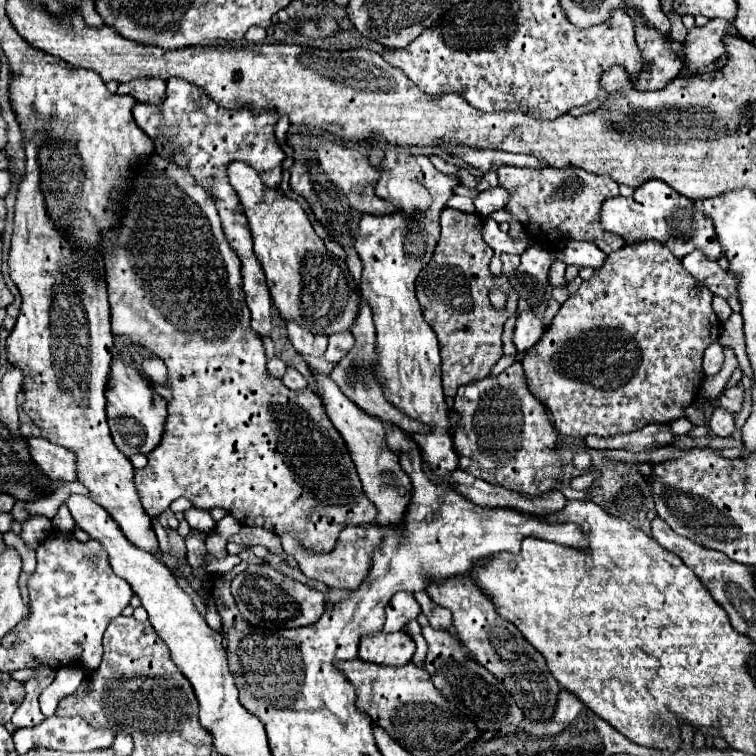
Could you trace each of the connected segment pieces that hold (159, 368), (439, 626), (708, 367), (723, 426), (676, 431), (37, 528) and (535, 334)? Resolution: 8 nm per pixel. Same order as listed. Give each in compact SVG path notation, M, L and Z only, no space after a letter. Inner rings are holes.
M146 358L142 362L142 372L147 375L152 381L163 384L167 380L167 367L160 358ZM148 368L148 370L146 370Z
M418 592L414 596L416 596L416 600L418 600L420 608L422 608L422 614L428 618L428 622L430 622L430 626L434 630L450 630L452 614L446 608L434 604L432 598L426 592Z
M714 342L710 348L706 348L706 352L704 352L704 372L706 372L706 376L718 374L720 368L722 368L722 360L724 360L724 354L722 354L722 346L718 342Z
M716 408L710 418L710 430L716 436L730 436L734 432L734 416L724 408Z
M682 417L678 420L672 421L670 427L674 435L680 436L687 435L695 426L686 417Z
M28 516L28 520L22 524L20 538L30 550L36 550L38 544L42 544L42 540L50 534L50 530L52 522L46 516Z
M528 310L518 316L514 334L512 334L512 342L514 342L516 350L522 354L522 352L530 350L540 340L542 334L544 334L544 322L538 318L536 312Z

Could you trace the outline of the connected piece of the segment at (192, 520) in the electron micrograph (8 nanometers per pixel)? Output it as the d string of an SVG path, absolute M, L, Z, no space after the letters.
M190 508L184 512L184 518L186 522L190 524L190 528L194 530L200 530L200 532L212 532L216 528L216 522L214 518L210 516L208 510L200 510L200 508Z

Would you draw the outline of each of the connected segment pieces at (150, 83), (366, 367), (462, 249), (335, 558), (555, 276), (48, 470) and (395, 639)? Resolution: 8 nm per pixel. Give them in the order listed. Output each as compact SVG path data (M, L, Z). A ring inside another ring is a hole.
M130 80L118 86L118 94L128 94L136 102L146 104L160 104L166 96L166 82L164 80Z
M362 302L360 306L360 314L352 326L352 334L354 334L354 348L346 354L346 358L342 358L336 368L330 372L330 378L338 384L338 388L342 390L342 394L346 394L358 408L362 408L366 414L370 416L378 416L380 420L386 420L386 422L392 422L396 426L400 426L406 434L414 434L414 432L428 432L430 428L424 426L422 422L418 420L412 420L408 418L404 412L400 412L396 406L392 406L386 398L384 398L384 392L382 392L382 386L374 374L374 368L372 368L372 362L374 362L374 342L376 342L376 332L374 332L374 322L372 322L372 310L366 302Z
M444 208L440 216L440 240L434 248L432 260L424 266L424 270L416 278L416 298L420 302L426 322L432 326L440 342L442 384L444 384L446 396L454 396L460 386L486 378L492 366L502 358L502 328L504 328L504 322L516 314L516 306L518 306L518 294L514 292L514 288L510 288L508 276L516 272L520 264L520 256L512 256L512 254L500 256L502 266L504 266L502 276L492 276L490 260L492 260L492 248L482 240L482 218L478 214L466 214L460 210ZM494 288L506 294L506 306L502 310L496 310L490 304L488 294Z
M374 524L344 528L338 537L335 548L326 554L306 552L306 550L302 550L302 546L298 544L298 540L294 536L290 536L290 534L282 536L284 552L296 558L300 570L308 578L314 578L318 582L324 582L330 588L340 588L340 590L360 588L362 580L366 580L366 576L370 572L372 552L374 552L374 548L378 548L378 544L382 544L382 530L378 530L378 526L374 526Z
M556 260L552 266L550 266L550 284L554 288L560 288L560 286L566 286L566 278L564 278L564 270L566 270L566 264L562 264L560 260Z
M26 438L32 460L44 470L44 474L52 476L52 480L72 482L76 480L76 462L74 454L46 438Z
M378 632L374 636L364 636L360 642L358 658L372 664L386 664L386 666L404 666L412 660L416 652L414 640L406 632Z

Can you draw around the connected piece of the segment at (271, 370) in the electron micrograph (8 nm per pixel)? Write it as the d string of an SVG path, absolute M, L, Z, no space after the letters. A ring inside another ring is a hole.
M270 358L268 364L266 364L266 370L268 370L268 376L282 378L284 372L286 372L286 364L280 358Z

